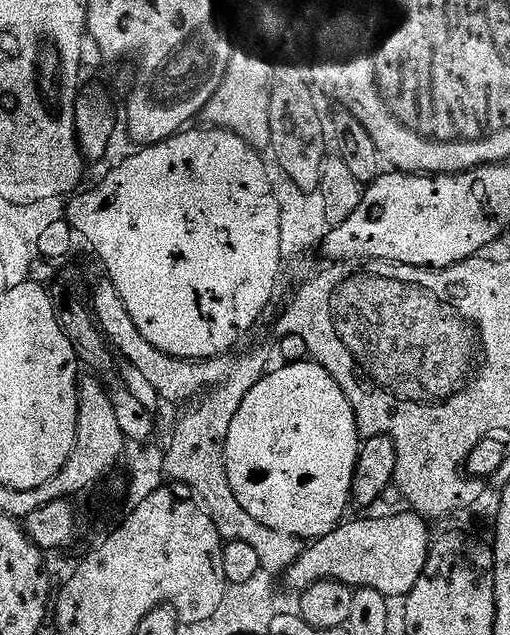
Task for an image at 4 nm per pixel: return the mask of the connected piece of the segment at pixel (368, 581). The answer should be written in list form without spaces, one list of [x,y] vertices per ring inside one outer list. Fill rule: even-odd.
[[[409,509],[399,515],[382,515],[379,519],[354,519],[343,522],[324,537],[303,546],[300,557],[286,572],[284,580],[294,593],[307,591],[325,579],[335,579],[345,587],[374,589],[387,600],[409,595],[420,581],[430,556],[432,534],[419,516]]]

